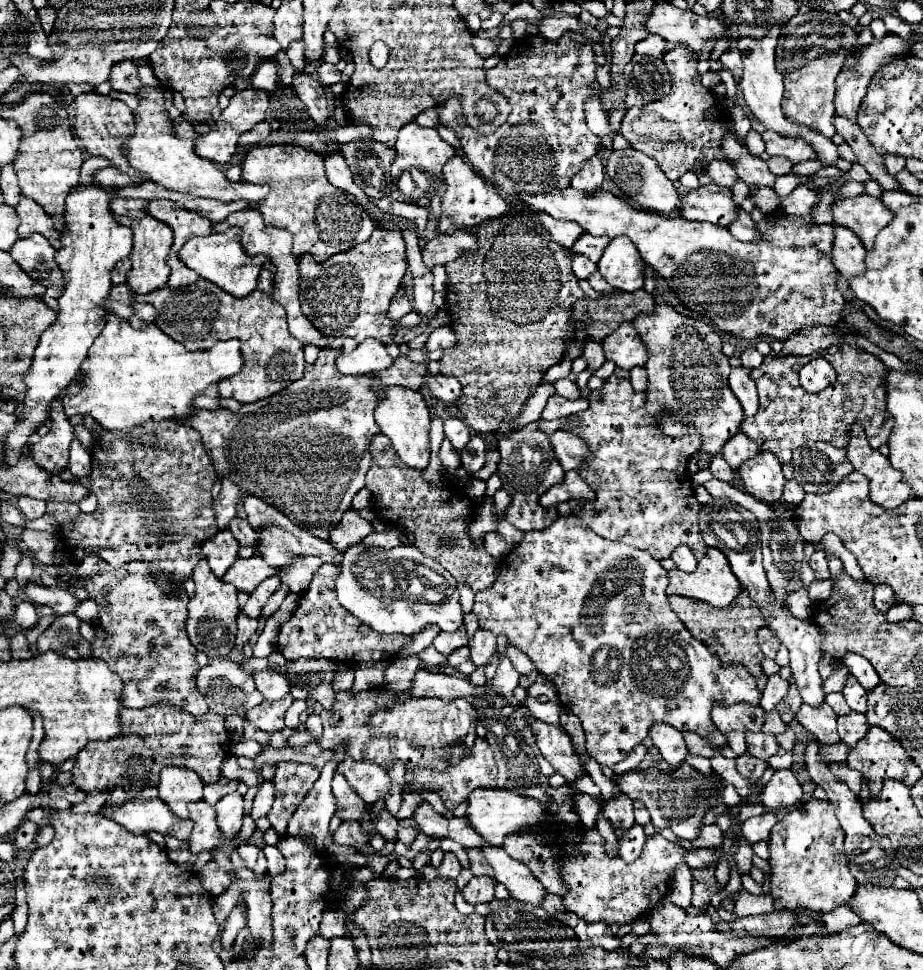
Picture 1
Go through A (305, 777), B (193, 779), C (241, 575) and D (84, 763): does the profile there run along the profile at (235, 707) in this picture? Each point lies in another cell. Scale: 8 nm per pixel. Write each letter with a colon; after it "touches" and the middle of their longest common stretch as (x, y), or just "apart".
A: apart
B: apart
C: apart
D: touches (216, 712)

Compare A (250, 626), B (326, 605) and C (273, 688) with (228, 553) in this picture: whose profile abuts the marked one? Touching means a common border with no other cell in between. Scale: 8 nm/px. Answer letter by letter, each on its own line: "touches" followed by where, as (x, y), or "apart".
A: apart
B: apart
C: apart

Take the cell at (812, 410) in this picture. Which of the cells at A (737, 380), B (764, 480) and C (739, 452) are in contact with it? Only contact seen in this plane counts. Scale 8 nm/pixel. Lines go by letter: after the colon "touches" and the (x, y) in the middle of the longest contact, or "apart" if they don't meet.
A: touches (755, 386)
B: touches (772, 454)
C: touches (751, 438)

